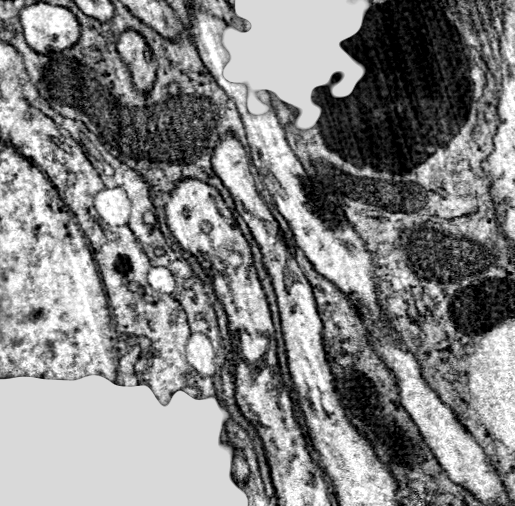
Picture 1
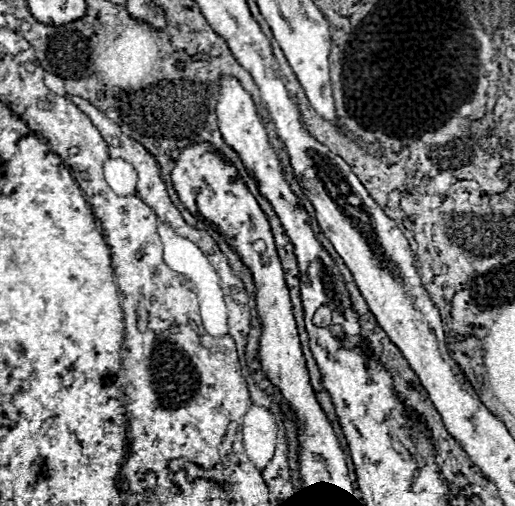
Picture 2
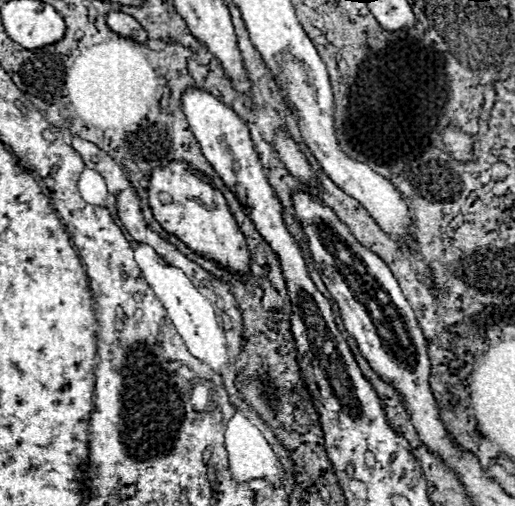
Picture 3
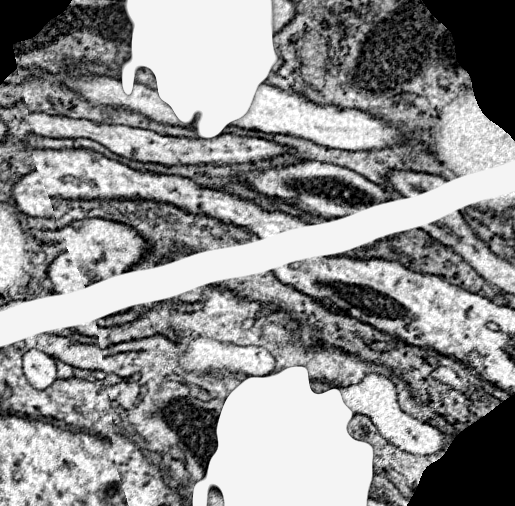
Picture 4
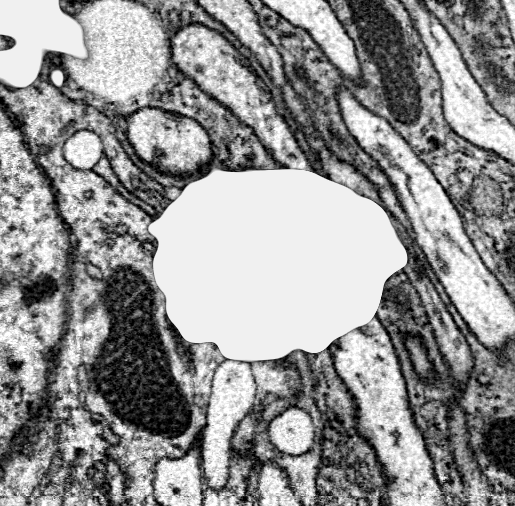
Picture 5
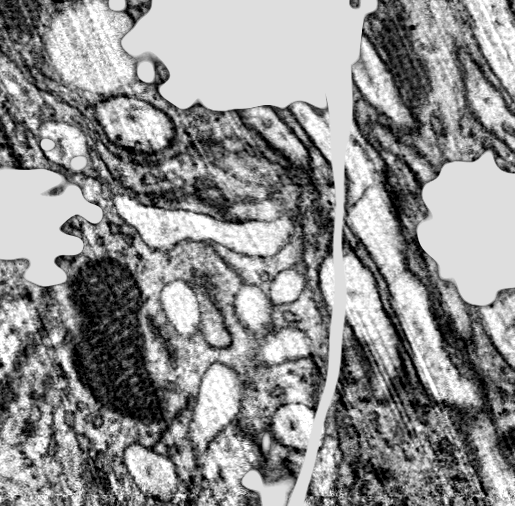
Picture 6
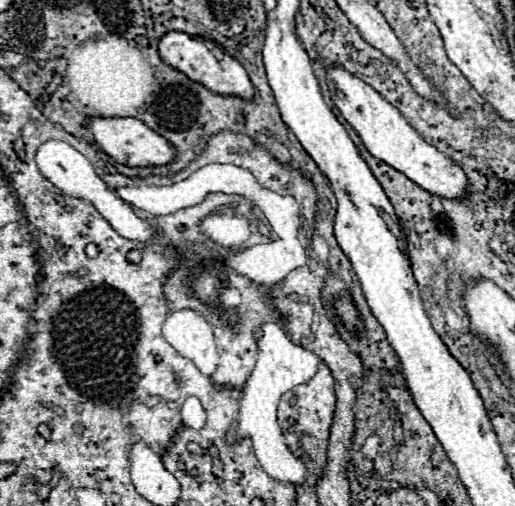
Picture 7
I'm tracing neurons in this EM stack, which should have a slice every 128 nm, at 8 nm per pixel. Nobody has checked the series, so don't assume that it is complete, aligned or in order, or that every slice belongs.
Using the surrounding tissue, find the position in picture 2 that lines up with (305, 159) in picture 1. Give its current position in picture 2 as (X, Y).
(318, 138)

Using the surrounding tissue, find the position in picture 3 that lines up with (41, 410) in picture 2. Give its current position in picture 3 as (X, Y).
(21, 439)

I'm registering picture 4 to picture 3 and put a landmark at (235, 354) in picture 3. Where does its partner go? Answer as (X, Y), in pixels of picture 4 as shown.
(258, 353)

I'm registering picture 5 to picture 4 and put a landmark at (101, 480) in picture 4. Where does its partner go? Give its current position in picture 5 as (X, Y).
(46, 268)

